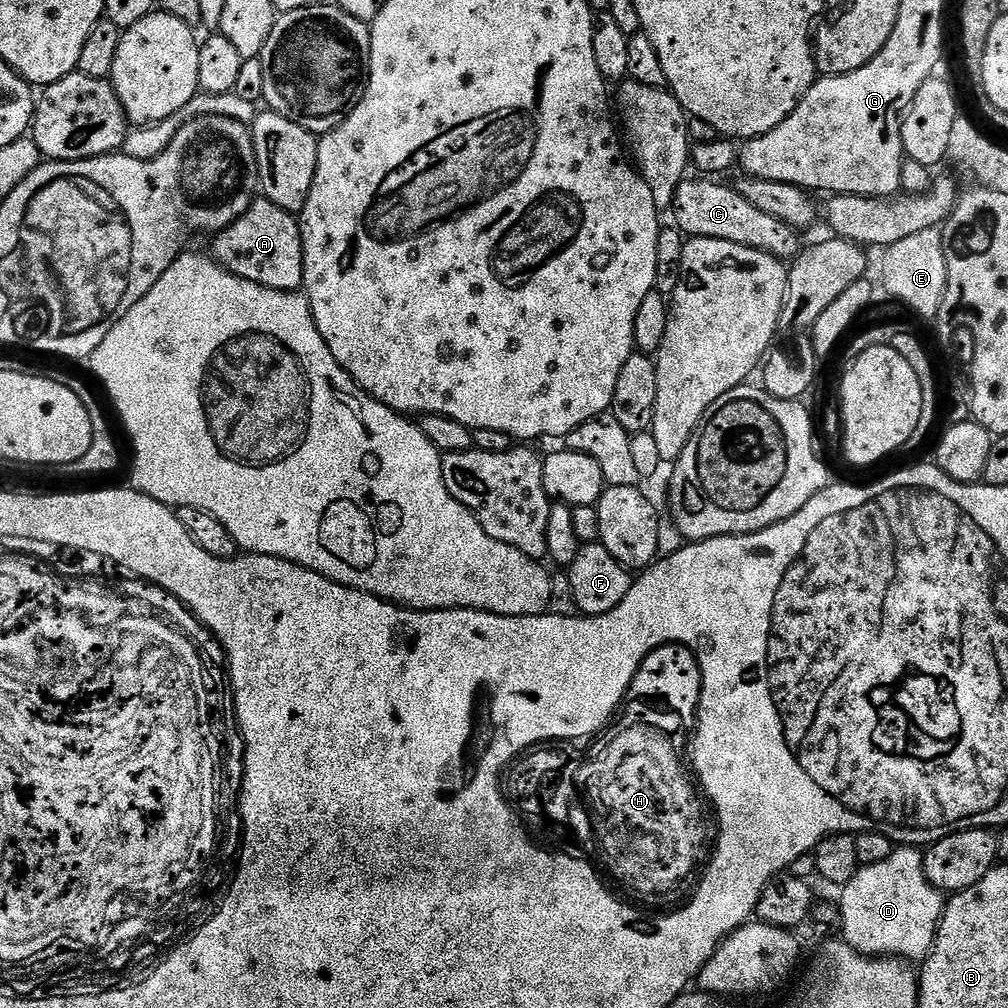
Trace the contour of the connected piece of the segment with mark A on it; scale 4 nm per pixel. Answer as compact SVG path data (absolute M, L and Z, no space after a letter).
M263 198L253 200L250 210L242 218L215 233L210 255L227 272L238 278L258 282L270 290L295 292L304 287L304 247L300 221L293 213L282 210L274 202Z

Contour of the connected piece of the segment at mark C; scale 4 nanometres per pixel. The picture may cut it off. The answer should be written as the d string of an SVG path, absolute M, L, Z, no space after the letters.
M685 178L677 186L677 194L673 198L672 207L676 220L675 227L689 237L718 238L726 242L734 242L738 246L750 246L759 252L769 252L781 262L791 261L800 255L802 243L801 233L790 227L786 222L780 222L763 210L756 209L735 187L717 182L712 178Z

